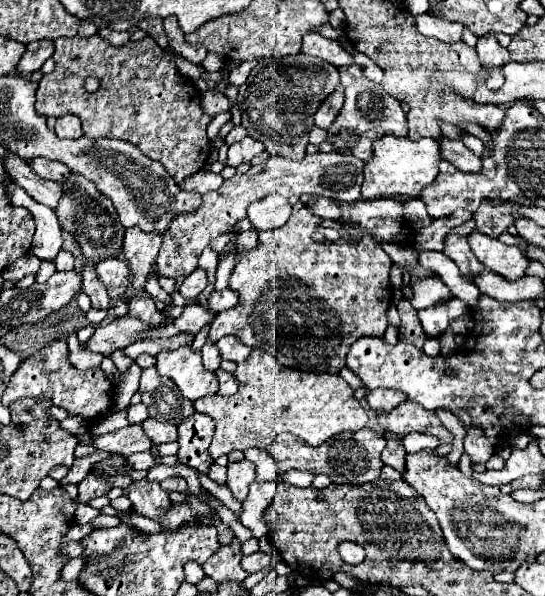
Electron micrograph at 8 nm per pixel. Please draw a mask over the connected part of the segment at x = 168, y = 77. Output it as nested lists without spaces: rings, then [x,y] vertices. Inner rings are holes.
[[[100,35],[92,37],[58,37],[54,39],[54,55],[56,69],[50,75],[44,75],[38,91],[36,91],[36,111],[44,117],[62,117],[62,115],[76,115],[82,121],[82,131],[90,139],[124,139],[134,143],[146,157],[160,161],[176,185],[182,185],[184,179],[194,175],[206,165],[210,141],[206,137],[206,127],[212,117],[202,111],[200,93],[182,77],[176,67],[174,59],[164,53],[152,37],[142,41],[130,41],[122,47],[108,45],[106,39]],[[86,77],[96,77],[100,81],[98,91],[90,93],[84,87]]]

